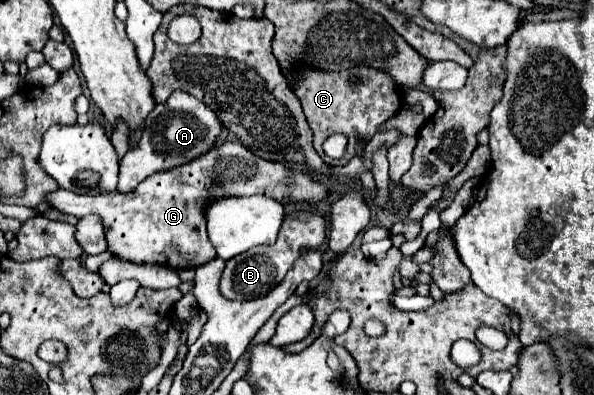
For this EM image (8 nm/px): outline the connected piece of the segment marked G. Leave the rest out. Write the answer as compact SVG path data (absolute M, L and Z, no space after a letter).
M225 142L191 164L183 164L165 172L151 174L129 194L75 194L59 188L47 200L63 214L77 218L97 214L105 228L107 248L113 256L135 264L159 264L169 268L197 268L215 258L215 248L205 234L205 218L201 214L205 198L269 194L287 202L319 202L327 196L327 188L313 182L309 174L295 174L283 164L267 162L237 142Z

